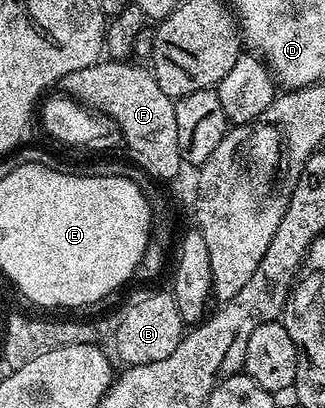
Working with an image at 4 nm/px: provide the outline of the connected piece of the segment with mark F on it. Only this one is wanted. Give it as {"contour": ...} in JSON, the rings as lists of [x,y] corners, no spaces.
{"contour":[[[99,59],[93,65],[80,67],[80,71],[71,71],[64,75],[60,89],[65,96],[79,101],[86,109],[95,114],[109,117],[118,124],[121,140],[124,145],[134,152],[133,160],[147,175],[158,183],[170,181],[181,169],[184,162],[180,155],[180,139],[176,135],[176,104],[175,98],[164,95],[160,91],[160,83],[156,83],[153,72],[149,68],[141,69],[133,60],[115,61],[113,59]]]}

